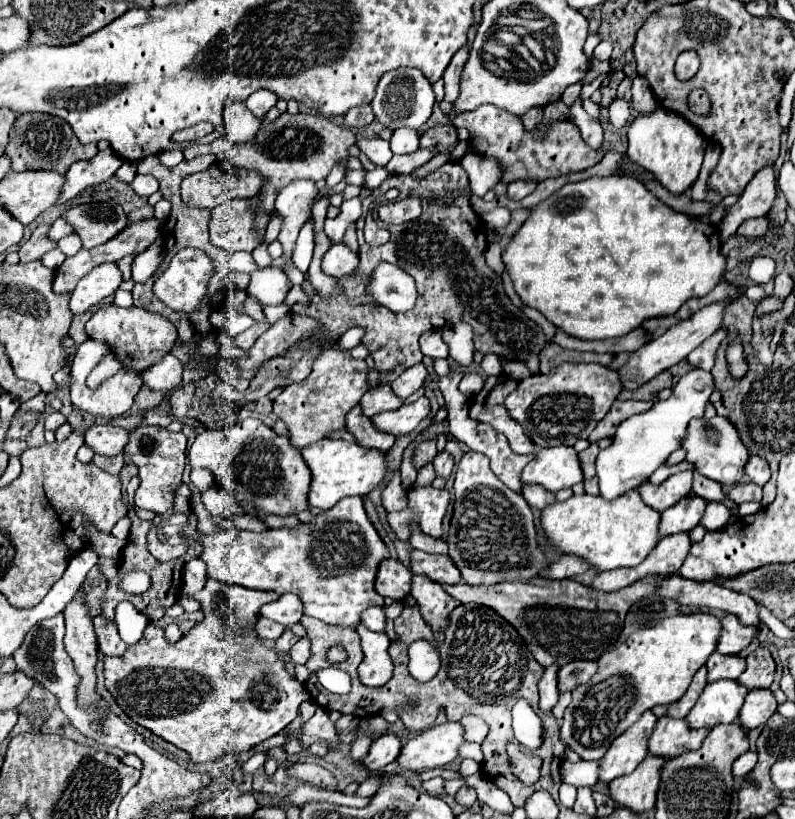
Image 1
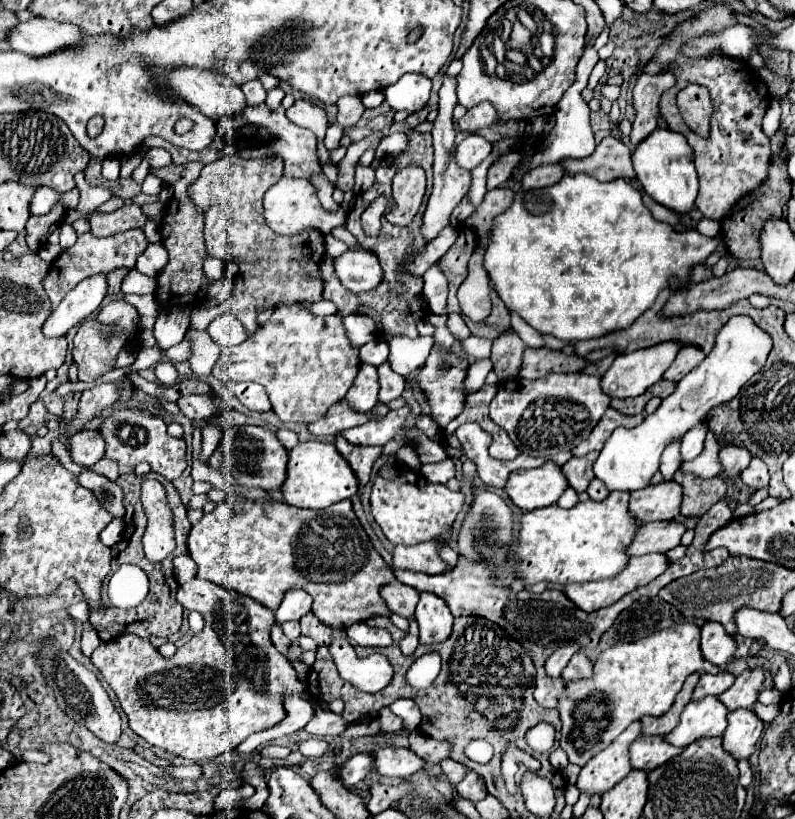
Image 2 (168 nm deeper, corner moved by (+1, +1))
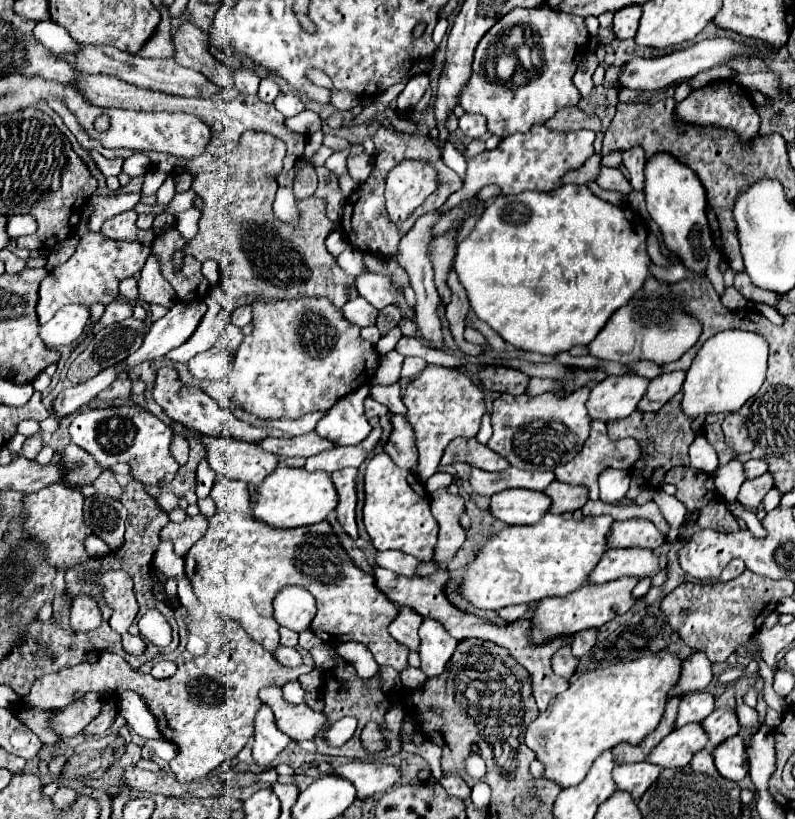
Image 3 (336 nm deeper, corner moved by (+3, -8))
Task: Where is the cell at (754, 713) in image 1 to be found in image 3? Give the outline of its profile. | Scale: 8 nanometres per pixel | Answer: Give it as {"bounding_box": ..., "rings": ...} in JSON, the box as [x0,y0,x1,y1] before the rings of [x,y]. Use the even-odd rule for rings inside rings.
{"bounding_box":[713,736,749,782],"rings":[[[733,736],[725,740],[721,746],[717,746],[713,750],[713,758],[715,758],[715,768],[723,778],[739,782],[747,776],[749,764],[745,754],[745,742],[739,736]]]}

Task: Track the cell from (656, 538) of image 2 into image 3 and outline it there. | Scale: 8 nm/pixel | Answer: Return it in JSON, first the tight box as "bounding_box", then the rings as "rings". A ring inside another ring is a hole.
{"bounding_box":[589,548,657,584],"rings":[[[611,548],[601,556],[601,562],[589,576],[591,584],[605,584],[623,576],[645,578],[657,568],[657,554],[645,548]]]}

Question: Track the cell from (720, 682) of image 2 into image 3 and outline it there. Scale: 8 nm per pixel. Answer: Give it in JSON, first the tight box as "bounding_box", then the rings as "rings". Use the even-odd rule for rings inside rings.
{"bounding_box":[675,692,715,728],"rings":[[[709,692],[685,694],[681,698],[681,706],[679,706],[675,728],[685,726],[689,722],[703,722],[705,716],[709,716],[713,712],[713,708],[715,708],[713,694],[709,694]]]}

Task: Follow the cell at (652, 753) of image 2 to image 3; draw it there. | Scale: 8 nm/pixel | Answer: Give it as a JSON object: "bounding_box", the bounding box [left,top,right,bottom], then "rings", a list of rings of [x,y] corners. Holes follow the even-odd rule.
{"bounding_box":[613,762,661,802],"rings":[[[637,762],[637,764],[625,764],[625,766],[615,766],[613,768],[613,782],[617,790],[629,792],[633,800],[637,802],[645,790],[657,780],[661,768],[651,764],[651,762]]]}

